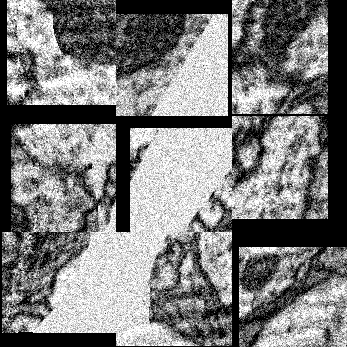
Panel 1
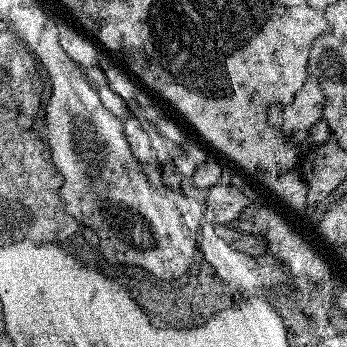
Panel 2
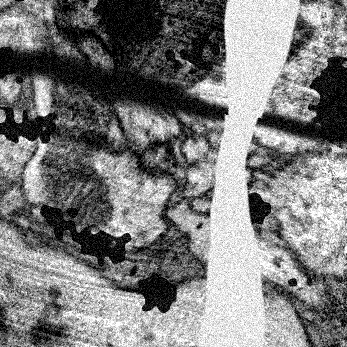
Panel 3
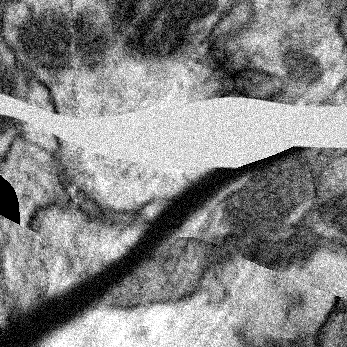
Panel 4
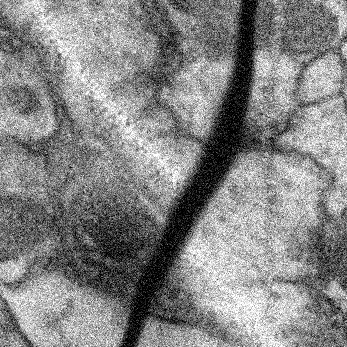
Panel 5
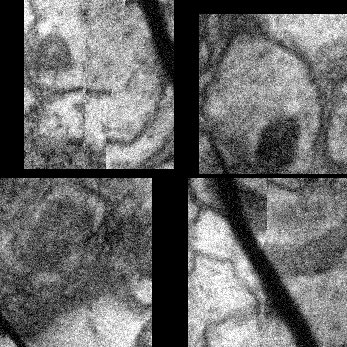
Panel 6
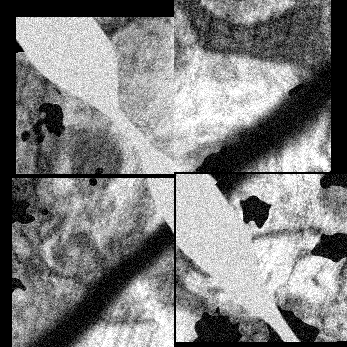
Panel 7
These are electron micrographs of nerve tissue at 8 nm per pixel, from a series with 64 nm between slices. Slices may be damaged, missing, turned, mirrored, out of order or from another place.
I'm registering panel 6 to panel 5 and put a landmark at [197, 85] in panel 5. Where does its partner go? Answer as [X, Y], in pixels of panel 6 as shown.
[342, 295]

